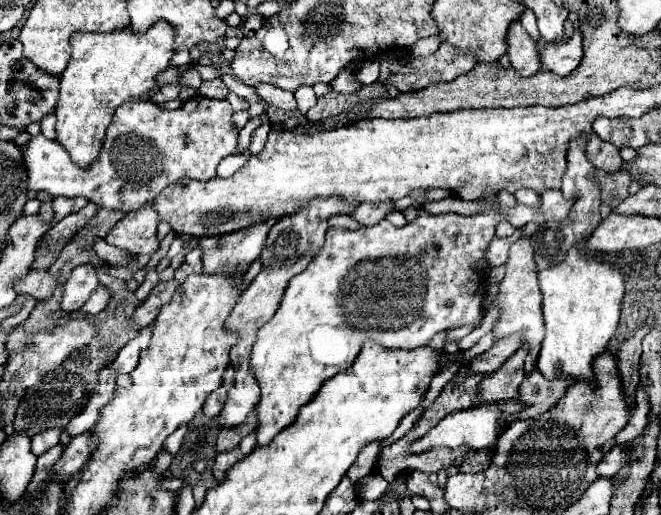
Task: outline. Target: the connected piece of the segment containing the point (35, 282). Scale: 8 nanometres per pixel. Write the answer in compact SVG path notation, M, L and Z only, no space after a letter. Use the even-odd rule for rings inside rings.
M32 269L32 273L28 273L28 277L24 277L24 281L16 283L16 293L32 295L36 301L46 301L52 297L52 293L58 285L60 285L58 279L52 277L48 271Z

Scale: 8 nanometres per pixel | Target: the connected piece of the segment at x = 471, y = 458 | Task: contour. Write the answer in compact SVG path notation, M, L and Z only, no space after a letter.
M472 449L466 457L466 461L460 463L460 471L470 471L470 473L484 471L490 465L490 453L492 453L492 449L482 449L482 451Z

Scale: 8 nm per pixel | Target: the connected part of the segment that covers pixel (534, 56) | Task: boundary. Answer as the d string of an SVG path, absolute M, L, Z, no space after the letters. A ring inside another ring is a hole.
M514 21L508 29L508 57L510 57L510 65L524 77L534 75L536 71L542 69L542 61L540 61L540 51L538 51L538 43L524 31L520 21Z

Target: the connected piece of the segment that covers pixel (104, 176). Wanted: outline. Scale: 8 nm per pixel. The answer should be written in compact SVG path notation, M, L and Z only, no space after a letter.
M194 97L186 101L180 109L168 111L160 105L154 105L152 101L142 103L124 103L116 109L112 123L106 129L106 139L102 143L100 155L96 161L92 161L88 167L78 167L74 161L70 161L70 155L58 141L50 141L44 135L32 137L24 145L24 161L28 161L28 189L34 191L48 191L52 197L64 195L64 197L86 197L88 201L114 211L138 211L150 201L156 199L156 195L178 181L180 177L190 179L212 179L216 177L218 163L228 157L236 155L238 145L238 131L232 125L232 107L226 99L206 99L206 97Z

